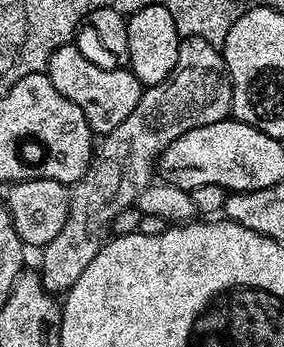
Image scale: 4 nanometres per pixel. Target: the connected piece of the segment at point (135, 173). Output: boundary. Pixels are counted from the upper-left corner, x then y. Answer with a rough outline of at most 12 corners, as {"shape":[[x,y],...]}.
{"shape":[[183,38],[178,63],[103,134],[42,249],[63,295],[135,206],[162,151],[231,112],[223,52]]}

